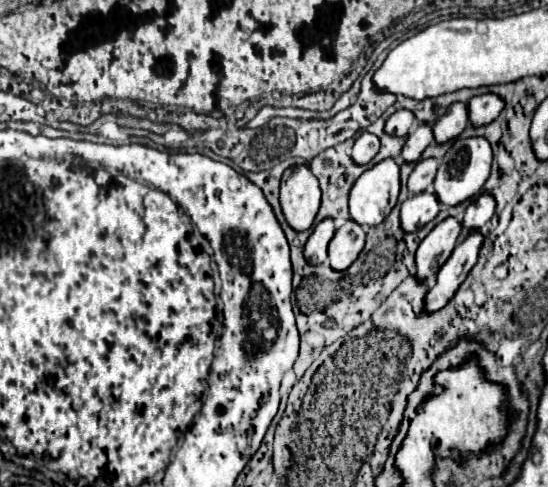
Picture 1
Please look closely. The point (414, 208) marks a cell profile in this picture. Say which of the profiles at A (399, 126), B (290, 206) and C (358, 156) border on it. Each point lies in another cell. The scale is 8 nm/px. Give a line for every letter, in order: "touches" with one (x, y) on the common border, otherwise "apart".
A: apart
B: apart
C: apart

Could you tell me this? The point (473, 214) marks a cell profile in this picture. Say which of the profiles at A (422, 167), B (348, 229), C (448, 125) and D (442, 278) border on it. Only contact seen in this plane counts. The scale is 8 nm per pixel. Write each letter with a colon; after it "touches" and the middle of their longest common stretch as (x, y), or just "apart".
A: apart
B: apart
C: apart
D: touches (472, 231)

